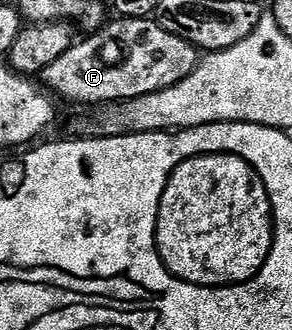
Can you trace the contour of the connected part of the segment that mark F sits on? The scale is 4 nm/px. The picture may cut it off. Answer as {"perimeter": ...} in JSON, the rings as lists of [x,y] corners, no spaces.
{"perimeter":[[[131,17],[129,19],[114,18],[110,19],[103,27],[96,32],[86,35],[86,40],[78,39],[72,46],[71,50],[67,50],[67,54],[63,54],[55,62],[51,62],[51,66],[47,66],[47,70],[43,73],[43,84],[50,93],[62,96],[65,100],[70,100],[73,104],[103,104],[101,106],[110,106],[123,100],[134,100],[140,96],[146,96],[152,92],[162,92],[171,86],[175,86],[179,82],[183,82],[183,78],[187,78],[189,74],[196,70],[199,63],[199,49],[196,44],[187,42],[183,38],[179,38],[179,34],[171,34],[171,30],[167,30],[156,19],[139,17]]]}

